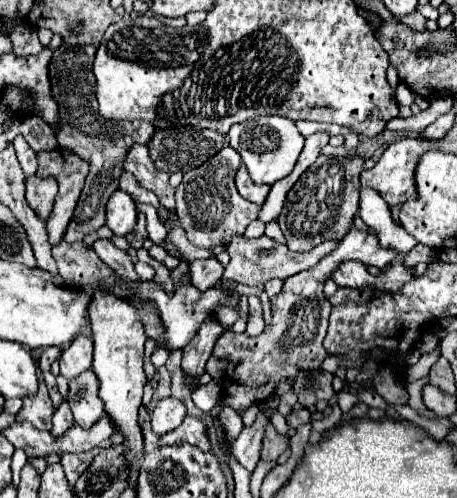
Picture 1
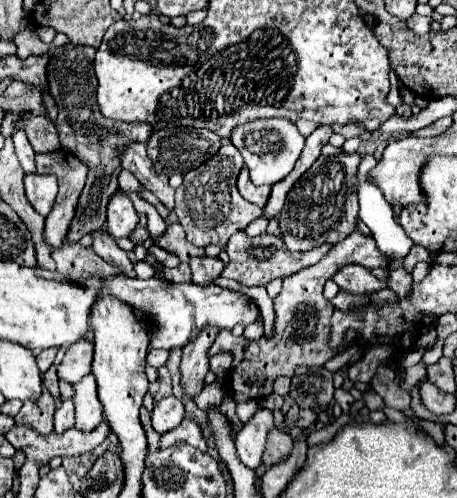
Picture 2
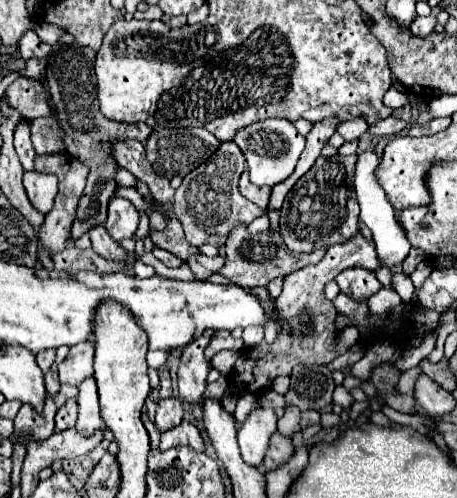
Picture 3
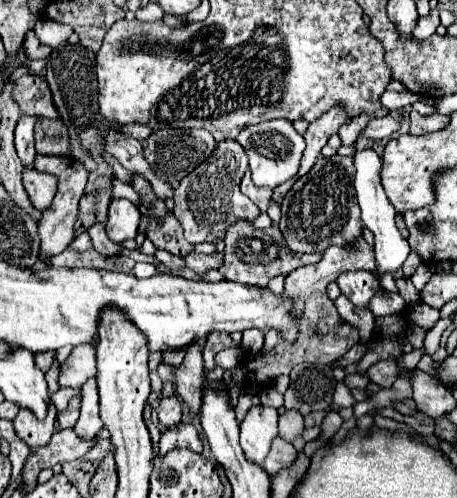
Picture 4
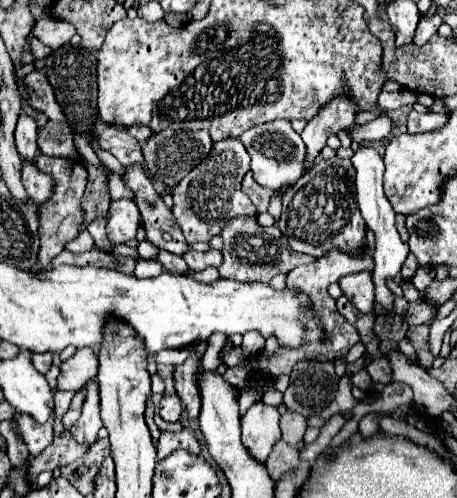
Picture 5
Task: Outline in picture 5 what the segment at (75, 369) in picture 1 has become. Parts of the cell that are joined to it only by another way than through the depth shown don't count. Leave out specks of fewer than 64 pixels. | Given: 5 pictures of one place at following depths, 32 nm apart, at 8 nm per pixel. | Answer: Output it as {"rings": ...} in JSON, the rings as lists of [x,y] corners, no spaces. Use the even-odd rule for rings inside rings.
{"rings":[[[78,348],[72,358],[62,362],[58,390],[82,390],[84,384],[96,378],[98,358],[92,348]]]}

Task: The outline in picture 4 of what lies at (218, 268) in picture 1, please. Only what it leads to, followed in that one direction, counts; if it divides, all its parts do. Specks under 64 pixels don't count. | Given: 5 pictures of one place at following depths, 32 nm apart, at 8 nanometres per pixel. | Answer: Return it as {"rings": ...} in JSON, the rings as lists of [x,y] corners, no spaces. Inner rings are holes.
{"rings":[[[192,252],[192,254],[188,254],[184,260],[186,260],[186,266],[188,266],[188,268],[192,268],[196,274],[202,276],[204,272],[208,272],[208,270],[212,270],[212,268],[220,268],[220,264],[224,262],[224,256],[222,256],[220,252],[216,252],[216,254],[212,254],[212,256]]]}

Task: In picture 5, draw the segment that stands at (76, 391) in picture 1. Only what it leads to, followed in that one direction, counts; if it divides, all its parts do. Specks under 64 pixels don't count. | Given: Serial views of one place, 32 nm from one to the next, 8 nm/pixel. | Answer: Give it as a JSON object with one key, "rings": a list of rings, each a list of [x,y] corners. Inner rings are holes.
{"rings":[[[90,380],[86,386],[86,400],[82,404],[82,416],[80,420],[70,428],[74,438],[82,444],[94,444],[98,440],[98,430],[102,428],[100,420],[100,404],[98,404],[98,384],[96,380]]]}

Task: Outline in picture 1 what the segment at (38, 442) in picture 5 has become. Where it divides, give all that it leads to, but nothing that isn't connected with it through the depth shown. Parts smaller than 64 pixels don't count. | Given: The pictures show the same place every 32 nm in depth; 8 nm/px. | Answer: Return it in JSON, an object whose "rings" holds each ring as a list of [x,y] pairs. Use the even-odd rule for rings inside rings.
{"rings":[[[40,384],[40,390],[36,392],[36,396],[24,396],[24,406],[22,410],[16,414],[18,422],[30,422],[40,430],[52,430],[52,402],[48,396],[48,388],[46,384]]]}

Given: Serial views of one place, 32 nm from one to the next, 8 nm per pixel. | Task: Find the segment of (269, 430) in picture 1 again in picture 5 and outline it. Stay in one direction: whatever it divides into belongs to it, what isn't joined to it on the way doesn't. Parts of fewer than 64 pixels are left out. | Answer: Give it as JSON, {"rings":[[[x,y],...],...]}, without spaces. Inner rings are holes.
{"rings":[[[278,440],[268,456],[268,460],[264,462],[268,474],[272,476],[272,480],[278,480],[284,472],[290,472],[292,468],[298,466],[298,450],[284,442],[284,440]]]}

